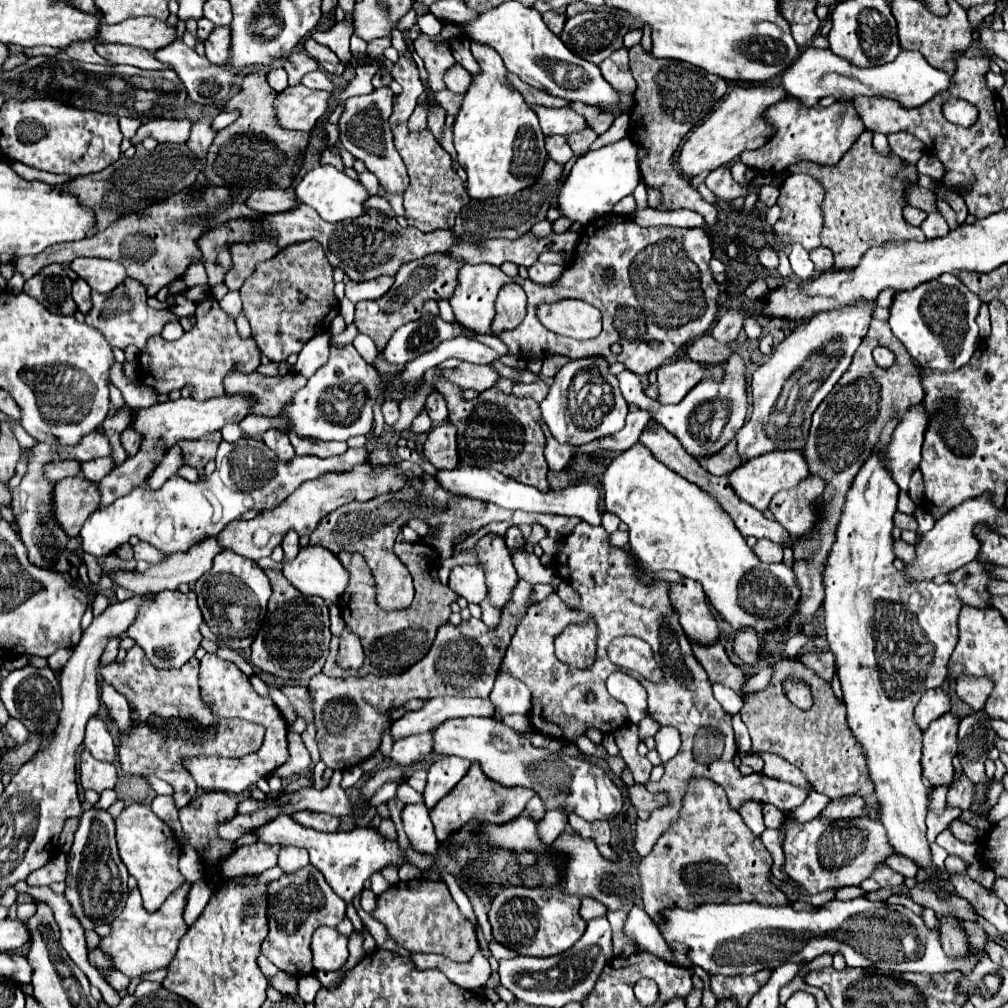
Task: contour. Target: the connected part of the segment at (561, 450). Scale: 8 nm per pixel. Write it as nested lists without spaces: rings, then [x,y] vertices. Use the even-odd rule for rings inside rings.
[[[543,420],[540,421],[540,425],[546,437],[544,455],[550,461],[550,469],[552,471],[562,471],[570,463],[570,459],[574,457],[572,451],[576,447],[572,447],[572,445],[558,445],[558,441],[554,441],[554,437],[550,437],[548,426]]]

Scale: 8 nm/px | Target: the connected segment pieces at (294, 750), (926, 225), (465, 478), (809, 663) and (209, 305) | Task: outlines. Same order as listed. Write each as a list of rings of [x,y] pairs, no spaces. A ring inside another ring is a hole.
[[[288,731],[288,749],[290,749],[290,761],[282,765],[282,769],[276,769],[267,776],[288,778],[291,775],[306,775],[310,765],[310,753],[302,743],[302,737],[294,731]]]
[[[930,207],[928,219],[920,225],[920,229],[924,231],[926,239],[936,239],[936,237],[942,237],[942,235],[946,235],[950,231],[946,221],[942,221],[942,217],[938,217],[938,213],[934,213],[934,207]]]
[[[458,467],[452,471],[438,471],[438,483],[454,493],[454,495],[464,495],[464,497],[474,497],[486,503],[500,505],[504,509],[520,509],[520,511],[530,511],[530,513],[552,513],[552,515],[574,515],[584,519],[590,525],[600,525],[600,513],[598,513],[598,501],[600,493],[592,485],[570,485],[566,489],[550,489],[548,493],[540,493],[538,489],[518,483],[494,469],[478,469],[478,467]]]
[[[826,651],[826,655],[802,655],[800,661],[808,669],[812,669],[818,677],[822,677],[828,683],[832,683],[832,677],[836,673],[836,661],[834,661],[832,651]]]
[[[210,293],[198,303],[198,323],[176,341],[166,341],[160,335],[148,339],[146,349],[138,355],[138,379],[146,387],[156,389],[158,395],[166,395],[172,389],[192,387],[192,399],[206,401],[208,397],[222,395],[224,375],[238,367],[242,373],[254,373],[260,365],[260,349],[256,341],[242,339],[236,331],[234,317],[224,313]]]

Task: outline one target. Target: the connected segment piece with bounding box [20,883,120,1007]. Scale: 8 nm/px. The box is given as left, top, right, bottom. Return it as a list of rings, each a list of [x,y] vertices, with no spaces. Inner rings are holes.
[[[22,883],[20,887],[24,887],[24,889],[20,889],[22,893],[28,893],[32,899],[38,899],[38,901],[42,899],[50,909],[54,909],[54,917],[56,917],[56,923],[58,923],[58,929],[60,929],[60,941],[62,941],[64,951],[86,973],[86,977],[90,979],[90,983],[100,989],[104,1001],[110,1007],[116,1007],[120,1003],[120,997],[102,979],[102,975],[96,971],[96,967],[92,967],[88,963],[88,949],[86,949],[86,941],[84,941],[84,927],[74,917],[68,899],[64,895],[54,893],[50,887],[30,887],[26,883]]]

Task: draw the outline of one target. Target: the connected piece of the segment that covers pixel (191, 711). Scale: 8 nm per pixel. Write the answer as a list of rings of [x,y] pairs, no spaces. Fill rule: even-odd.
[[[134,645],[122,663],[112,661],[110,665],[102,665],[98,673],[104,681],[108,681],[114,689],[118,689],[126,699],[134,705],[140,723],[130,729],[128,735],[120,737],[120,767],[126,773],[136,775],[156,775],[174,787],[176,807],[182,809],[194,797],[196,785],[190,773],[182,769],[182,755],[206,753],[218,757],[244,757],[260,749],[264,739],[264,727],[230,719],[222,721],[214,717],[210,709],[206,709],[200,689],[198,689],[198,659],[192,657],[180,669],[156,669],[144,655],[144,651]]]

